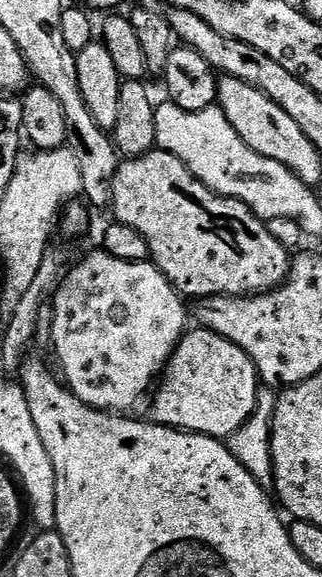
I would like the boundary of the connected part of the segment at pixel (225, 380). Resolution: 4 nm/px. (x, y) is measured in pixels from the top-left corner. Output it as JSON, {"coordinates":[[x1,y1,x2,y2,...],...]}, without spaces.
{"coordinates":[[207,329,189,330,180,339,176,351,168,359,156,395,155,422,164,427,177,427,180,431,193,431,206,437,226,441,246,423,256,408,256,398,262,384,256,373,254,361,238,345,226,337]]}

